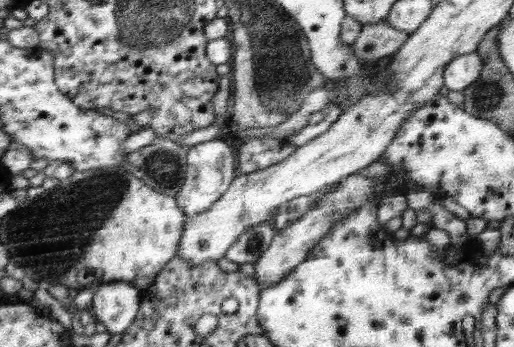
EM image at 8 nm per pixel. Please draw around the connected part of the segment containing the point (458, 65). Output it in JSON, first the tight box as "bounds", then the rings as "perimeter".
{"bounds":[444,51,483,91],"perimeter":[[[475,51],[458,56],[444,71],[444,87],[452,91],[464,91],[478,81],[483,71],[483,59]]]}

